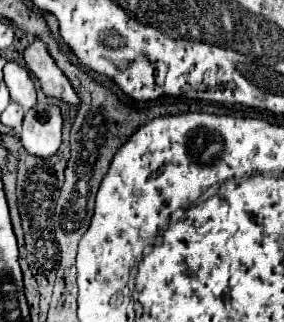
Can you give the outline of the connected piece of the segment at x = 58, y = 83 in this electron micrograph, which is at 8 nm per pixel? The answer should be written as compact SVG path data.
M35 38L27 48L25 48L25 62L31 74L35 74L41 82L41 88L47 96L61 98L67 104L79 106L79 96L73 90L69 78L59 70L55 60L51 58L45 42L41 38Z

